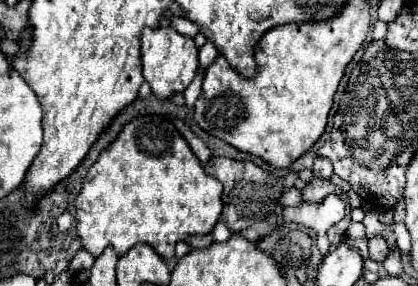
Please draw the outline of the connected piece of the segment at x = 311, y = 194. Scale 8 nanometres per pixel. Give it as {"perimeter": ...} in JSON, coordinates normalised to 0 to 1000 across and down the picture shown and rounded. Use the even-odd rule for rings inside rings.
{"perimeter":[[[749,622],[749,629],[720,664],[725,699],[739,706],[739,713],[773,706],[778,685],[787,685],[787,678],[806,678],[811,692],[821,692],[821,699],[830,706],[830,685],[825,685],[806,650],[797,650],[792,636],[773,636],[773,629],[763,629],[763,622]]]}

